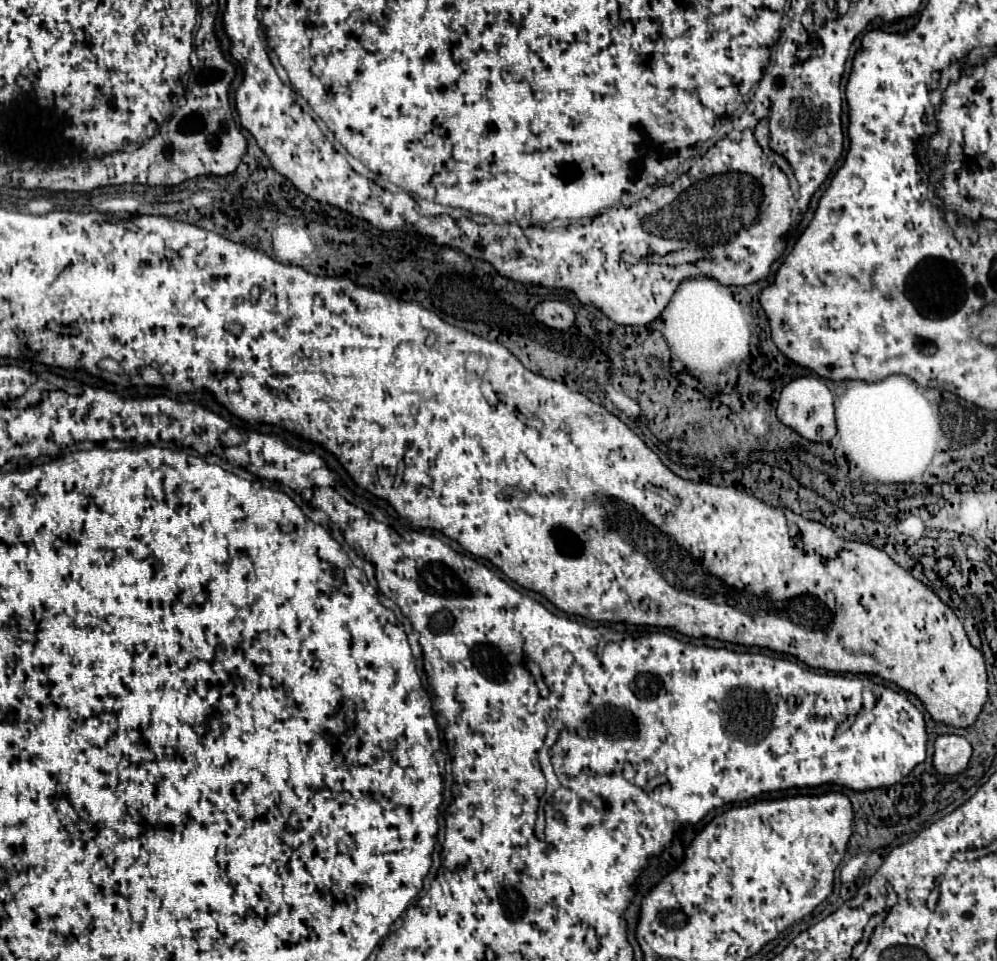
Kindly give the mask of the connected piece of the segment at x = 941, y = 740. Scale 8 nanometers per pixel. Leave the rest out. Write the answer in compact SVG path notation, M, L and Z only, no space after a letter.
M939 736L935 740L935 754L933 754L933 766L939 774L955 776L963 772L971 758L971 744L963 736Z

